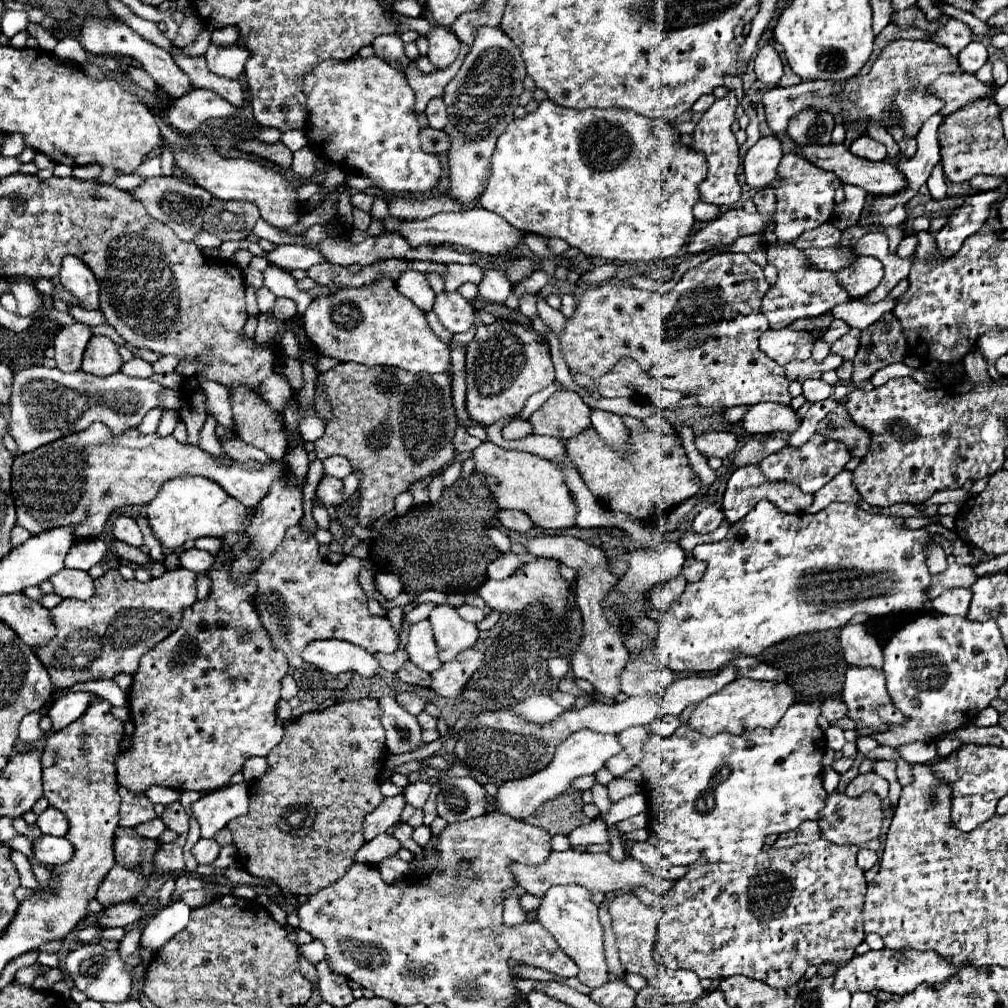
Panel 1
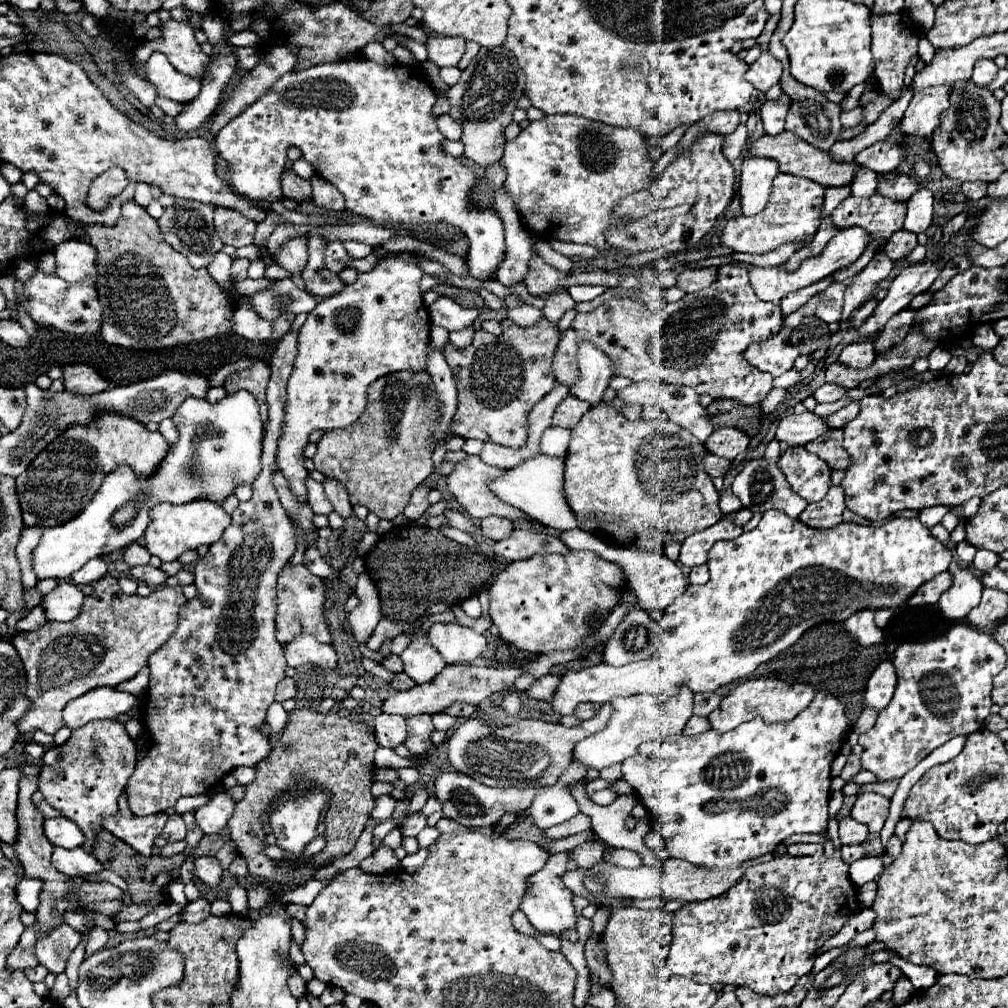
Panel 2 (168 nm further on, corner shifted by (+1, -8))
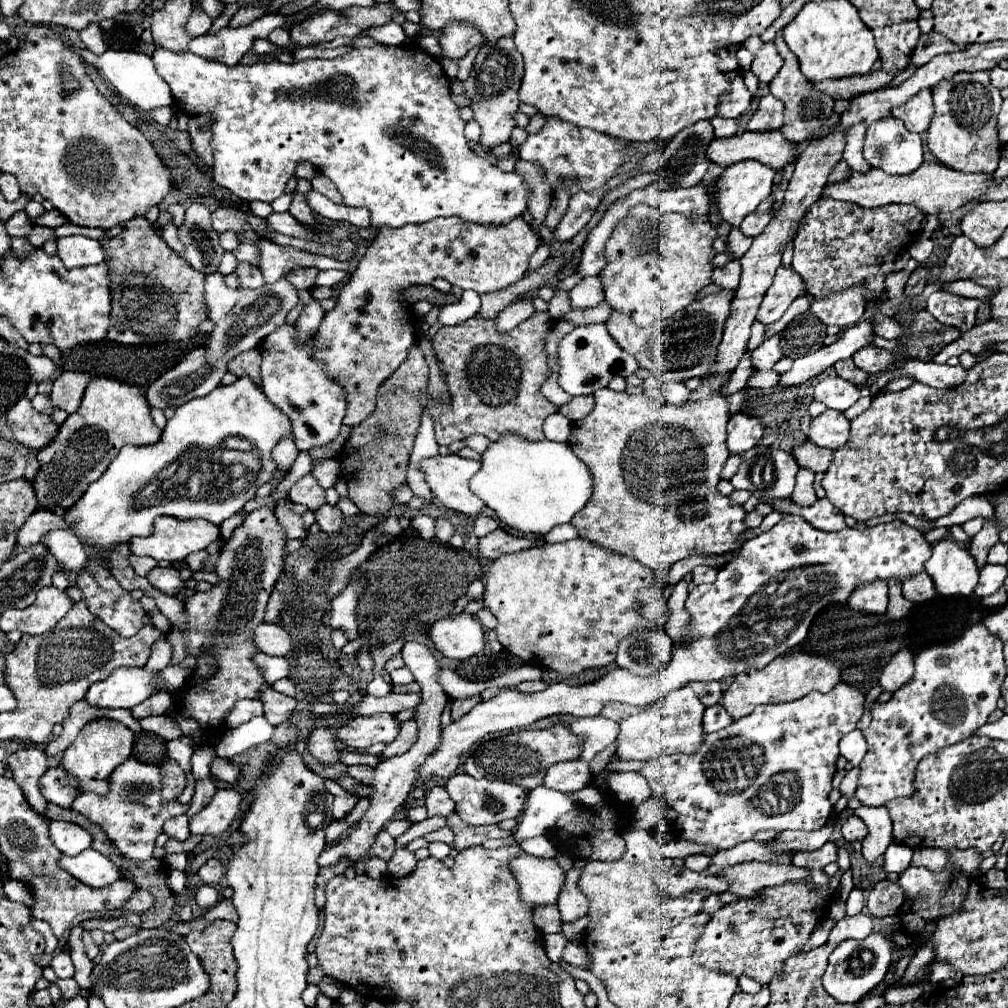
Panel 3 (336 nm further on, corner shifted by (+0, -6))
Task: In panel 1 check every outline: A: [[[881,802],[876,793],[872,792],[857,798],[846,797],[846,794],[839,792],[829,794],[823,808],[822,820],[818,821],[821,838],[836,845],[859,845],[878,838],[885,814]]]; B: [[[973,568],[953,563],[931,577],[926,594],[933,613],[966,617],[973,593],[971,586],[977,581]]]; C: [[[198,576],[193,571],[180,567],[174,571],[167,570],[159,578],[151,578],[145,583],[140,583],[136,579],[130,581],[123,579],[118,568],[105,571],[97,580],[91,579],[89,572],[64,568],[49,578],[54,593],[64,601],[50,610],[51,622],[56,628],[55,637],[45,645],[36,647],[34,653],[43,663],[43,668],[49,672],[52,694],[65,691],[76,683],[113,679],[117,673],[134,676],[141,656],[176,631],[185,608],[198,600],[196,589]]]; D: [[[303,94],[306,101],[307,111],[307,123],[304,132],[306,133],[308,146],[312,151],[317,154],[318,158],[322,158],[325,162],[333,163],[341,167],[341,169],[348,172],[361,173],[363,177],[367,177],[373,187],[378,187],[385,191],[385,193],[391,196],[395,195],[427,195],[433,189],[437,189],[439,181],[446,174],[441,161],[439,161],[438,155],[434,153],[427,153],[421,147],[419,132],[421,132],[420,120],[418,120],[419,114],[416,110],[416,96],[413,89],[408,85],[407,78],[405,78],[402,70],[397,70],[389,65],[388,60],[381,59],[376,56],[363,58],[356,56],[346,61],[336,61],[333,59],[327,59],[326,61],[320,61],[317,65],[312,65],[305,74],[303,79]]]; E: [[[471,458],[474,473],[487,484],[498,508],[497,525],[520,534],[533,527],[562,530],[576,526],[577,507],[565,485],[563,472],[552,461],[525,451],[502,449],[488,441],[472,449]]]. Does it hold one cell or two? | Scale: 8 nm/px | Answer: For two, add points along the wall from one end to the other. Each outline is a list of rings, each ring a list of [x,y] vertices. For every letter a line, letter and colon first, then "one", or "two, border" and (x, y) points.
A: one
B: two, border (970, 588), (951, 588), (941, 592), (930, 601)
C: two, border (94, 580), (93, 593), (89, 598), (86, 600), (64, 600)
D: one
E: two, border (498, 510), (522, 510), (534, 526)

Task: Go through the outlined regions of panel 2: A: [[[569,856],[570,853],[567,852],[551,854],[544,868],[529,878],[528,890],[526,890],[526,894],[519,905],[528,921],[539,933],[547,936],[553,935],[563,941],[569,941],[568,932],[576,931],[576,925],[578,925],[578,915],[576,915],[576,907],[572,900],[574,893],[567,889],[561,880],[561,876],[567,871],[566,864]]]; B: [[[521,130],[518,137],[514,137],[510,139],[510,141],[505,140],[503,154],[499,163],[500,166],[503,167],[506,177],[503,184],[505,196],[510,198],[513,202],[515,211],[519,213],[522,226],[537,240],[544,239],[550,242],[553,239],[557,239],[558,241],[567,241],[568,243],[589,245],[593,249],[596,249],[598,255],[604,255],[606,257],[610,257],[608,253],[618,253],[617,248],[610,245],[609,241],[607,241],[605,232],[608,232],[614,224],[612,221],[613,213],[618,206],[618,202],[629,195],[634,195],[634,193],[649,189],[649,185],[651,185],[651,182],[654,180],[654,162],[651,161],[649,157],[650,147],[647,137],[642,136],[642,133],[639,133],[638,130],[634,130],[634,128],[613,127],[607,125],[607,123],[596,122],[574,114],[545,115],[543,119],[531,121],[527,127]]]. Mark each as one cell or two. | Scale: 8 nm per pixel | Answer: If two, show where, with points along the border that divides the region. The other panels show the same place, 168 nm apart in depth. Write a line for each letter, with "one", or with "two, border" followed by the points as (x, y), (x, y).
A: one
B: one

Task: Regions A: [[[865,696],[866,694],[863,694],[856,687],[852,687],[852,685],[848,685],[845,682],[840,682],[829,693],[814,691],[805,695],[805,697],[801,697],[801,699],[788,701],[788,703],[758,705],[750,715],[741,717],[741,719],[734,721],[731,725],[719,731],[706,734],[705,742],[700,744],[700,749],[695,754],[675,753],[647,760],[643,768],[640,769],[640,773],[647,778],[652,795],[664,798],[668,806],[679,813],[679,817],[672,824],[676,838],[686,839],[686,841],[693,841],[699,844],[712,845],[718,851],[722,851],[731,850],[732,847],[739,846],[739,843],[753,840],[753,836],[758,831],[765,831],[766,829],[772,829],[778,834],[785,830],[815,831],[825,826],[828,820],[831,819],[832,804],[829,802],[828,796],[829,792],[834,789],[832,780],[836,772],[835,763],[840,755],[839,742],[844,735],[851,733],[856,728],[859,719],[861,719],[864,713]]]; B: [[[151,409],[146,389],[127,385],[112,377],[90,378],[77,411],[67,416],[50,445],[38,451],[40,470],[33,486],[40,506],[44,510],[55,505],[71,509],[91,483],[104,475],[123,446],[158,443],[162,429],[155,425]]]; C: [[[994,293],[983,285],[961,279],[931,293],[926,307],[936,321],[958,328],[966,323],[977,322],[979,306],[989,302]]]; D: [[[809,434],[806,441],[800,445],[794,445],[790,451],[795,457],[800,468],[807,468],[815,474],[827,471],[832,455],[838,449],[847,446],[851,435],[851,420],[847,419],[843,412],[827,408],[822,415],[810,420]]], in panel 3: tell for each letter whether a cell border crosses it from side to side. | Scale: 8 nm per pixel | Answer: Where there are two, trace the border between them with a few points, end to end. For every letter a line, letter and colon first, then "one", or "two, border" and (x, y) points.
A: one
B: one
C: two, border (942, 290), (968, 298), (989, 298)
D: two, border (807, 440), (821, 446), (834, 451)

